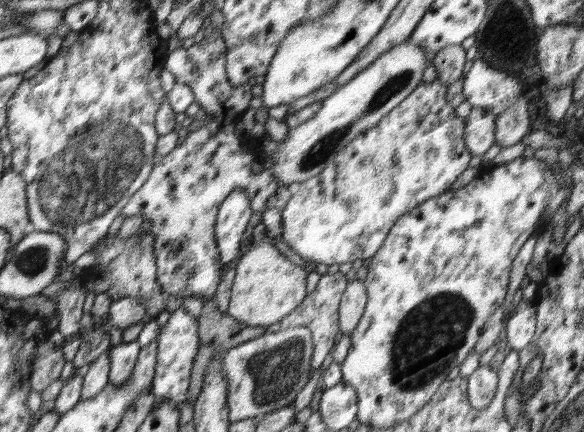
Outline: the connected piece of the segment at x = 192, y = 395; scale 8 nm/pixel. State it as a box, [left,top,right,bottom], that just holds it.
[186,302,267,405]

